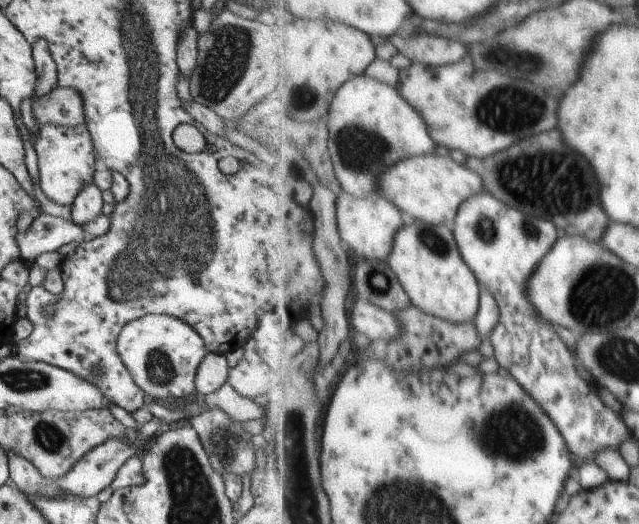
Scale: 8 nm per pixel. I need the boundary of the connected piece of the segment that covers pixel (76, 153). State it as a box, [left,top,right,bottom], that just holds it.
[34,125,99,205]

